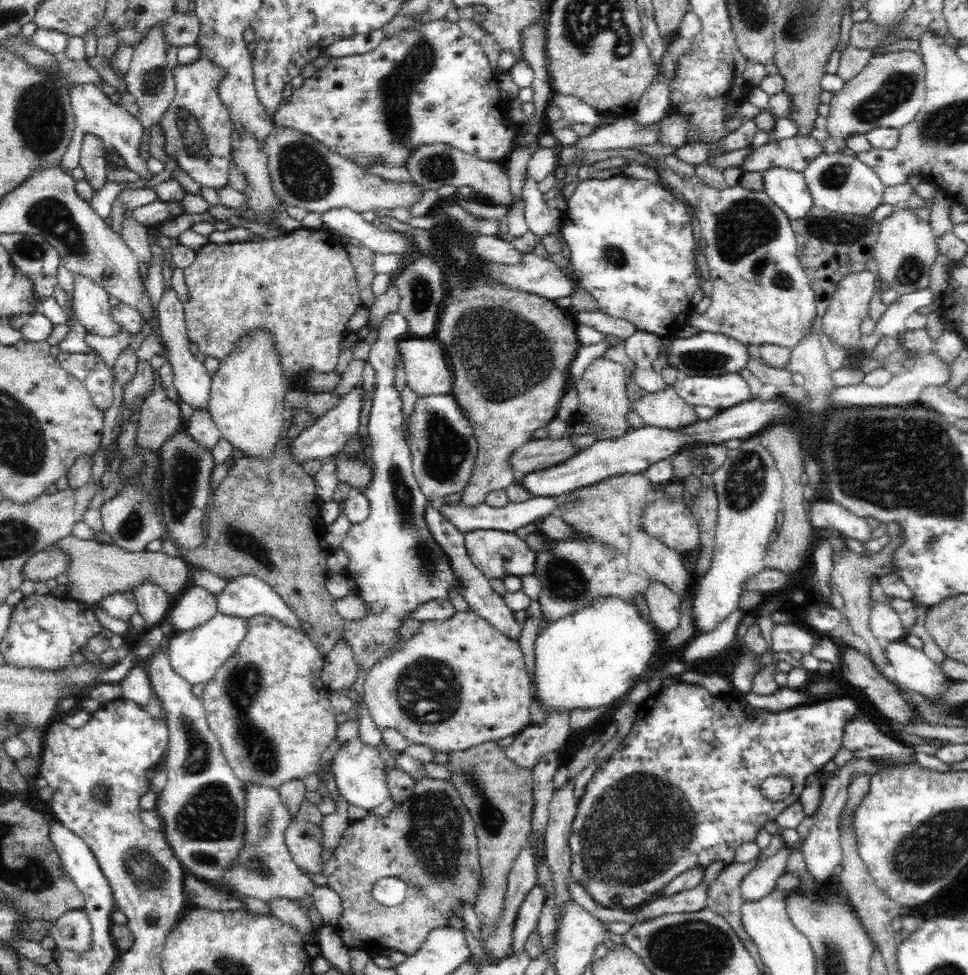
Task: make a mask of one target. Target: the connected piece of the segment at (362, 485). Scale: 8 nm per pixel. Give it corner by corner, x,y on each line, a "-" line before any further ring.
344,454
332,456
336,463
336,476
339,482
348,482
353,491
365,492
374,474
374,466
370,461
348,459

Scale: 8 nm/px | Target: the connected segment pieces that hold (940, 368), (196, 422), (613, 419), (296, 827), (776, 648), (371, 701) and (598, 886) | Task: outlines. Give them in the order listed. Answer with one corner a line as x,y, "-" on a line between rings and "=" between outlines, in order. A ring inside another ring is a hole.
934,354
922,356
916,359
914,368
908,372
900,373
900,376
893,376
892,380
884,386
868,386
864,381
858,384
848,384
848,386
836,386
829,392
830,407
837,409
851,409
852,407
874,407
884,406
904,406
910,402
917,402
920,390
924,386
942,386
950,378
950,368
941,362
941,359
=
193,408
193,411
192,417
184,422
184,430
196,441
198,447
212,452
221,438
219,429
206,408
=
603,358
594,360
589,365
586,376
576,382
575,388
579,404
570,422
583,426
588,424
591,428
589,434
593,434
596,441
624,437
633,429
626,419
632,408
627,397
626,371
622,364
=
300,818
285,829
286,849
297,865
306,872
321,874
320,856
323,842
322,828
=
799,623
776,624
772,629
772,645
769,653
784,656
789,650
810,654
818,635
802,627
=
455,611
448,620
422,620
418,631
399,650
390,656
379,660
371,671
367,673
363,685
365,702
368,705
372,720
380,730
393,728
406,737
408,744
426,744
437,752
456,752
482,744
484,741
497,741
506,736
515,736
530,724
530,705
532,695
530,690
530,675
525,663
525,654
522,652
518,638
510,638
502,634
494,625
484,617
478,616
474,611
=
673,683
659,690
654,698
647,698
637,706
636,716
629,733
622,744
609,757
607,762
600,765
592,779
586,784
584,793
577,801
577,814
571,827
569,846
571,852
570,872
571,878
583,885
586,892
598,903
598,905
613,909
622,908
632,911
632,908
640,907
654,898
662,895
663,888
687,870
708,868
712,861
722,861
724,866
735,862
736,849
746,843
756,843
759,831
766,828
768,822
776,821
777,817
798,800
798,794
803,792
806,786
806,778
813,778
816,773
822,771
836,753
842,748
844,725
854,719
867,719
868,712
863,709
859,697
836,697
826,702
816,702
816,706
800,706
794,710
788,709
782,712
758,712
756,716
750,716
740,710
740,706
730,700
726,694
710,696
706,688
691,683
-
654,698
660,700
664,708
654,708
-
770,776
784,776
793,785
792,793
785,799
771,803
762,795
762,782

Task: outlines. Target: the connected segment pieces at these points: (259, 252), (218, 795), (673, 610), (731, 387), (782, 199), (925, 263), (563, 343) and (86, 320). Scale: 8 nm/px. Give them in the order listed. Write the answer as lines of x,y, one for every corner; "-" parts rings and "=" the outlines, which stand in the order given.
296,225
285,234
260,242
203,242
192,264
182,270
188,289
188,299
183,304
187,336
189,343
196,344
205,357
221,363
237,348
237,342
246,333
262,329
270,330
275,340
288,392
299,390
311,372
336,372
341,343
351,333
348,322
356,316
363,303
347,250
329,231
=
157,646
152,653
145,658
144,665
148,680
154,696
154,702
159,707
159,712
166,723
168,744
166,746
166,772
168,783
157,796
155,812
161,818
165,840
174,851
176,858
186,870
187,874
206,882
214,882
228,869
237,854
245,845
245,786
230,769
221,751
220,743
212,732
205,715
205,708
201,698
198,698
192,690
192,685
176,673
169,663
166,648
=
656,581
645,592
651,623
658,630
659,636
665,638
678,628
680,620
680,597
664,584
=
740,373
722,376
680,375
673,383
673,389
686,404
709,406
719,412
750,399
748,383
=
772,166
762,172
763,191
788,218
802,218
813,205
812,195
801,172
=
906,202
894,207
892,213
879,223
873,259
879,270
878,279
888,282
890,289
894,289
900,297
929,286
930,268
939,246
928,220
922,221
=
458,268
448,272
448,296
445,296
441,314
437,317
438,334
433,338
446,350
450,362
454,362
451,394
474,429
479,444
474,470
458,501
466,506
482,504
492,491
502,491
514,482
511,454
532,440
535,430
545,428
557,419
558,402
569,388
567,371
580,346
576,323
556,302
507,288
507,285
482,284
476,280
476,274
476,268
472,268
470,276
=
75,275
74,314
91,336
114,337
121,327
114,323
109,295
92,280

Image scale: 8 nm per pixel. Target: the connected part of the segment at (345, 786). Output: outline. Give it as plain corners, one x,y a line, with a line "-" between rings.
358,735
340,743
338,750
330,761
330,769
334,774
334,781
340,797
342,797
350,808
362,808
371,811
392,798
388,782
386,781
386,772
388,766
380,757
378,746
372,746
364,743

